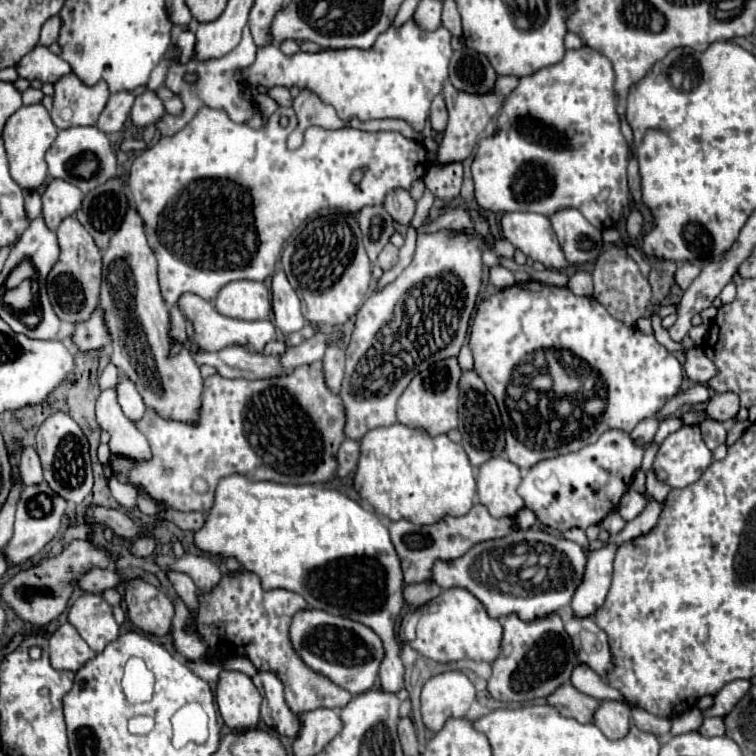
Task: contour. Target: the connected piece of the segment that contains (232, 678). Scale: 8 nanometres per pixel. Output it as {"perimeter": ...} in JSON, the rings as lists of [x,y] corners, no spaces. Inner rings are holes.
{"perimeter":[[[221,670],[215,696],[219,712],[229,728],[257,726],[261,694],[247,674],[237,670]]]}

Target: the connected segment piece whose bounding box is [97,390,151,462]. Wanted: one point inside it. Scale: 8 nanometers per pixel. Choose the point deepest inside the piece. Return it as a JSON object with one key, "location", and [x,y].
{"location":[125,439]}

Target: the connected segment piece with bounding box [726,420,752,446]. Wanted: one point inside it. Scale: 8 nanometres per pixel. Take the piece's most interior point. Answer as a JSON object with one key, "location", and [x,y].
{"location":[736,430]}

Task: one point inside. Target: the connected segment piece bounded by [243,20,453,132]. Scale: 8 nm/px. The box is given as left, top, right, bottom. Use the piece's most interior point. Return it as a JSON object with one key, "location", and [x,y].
{"location":[397,78]}

